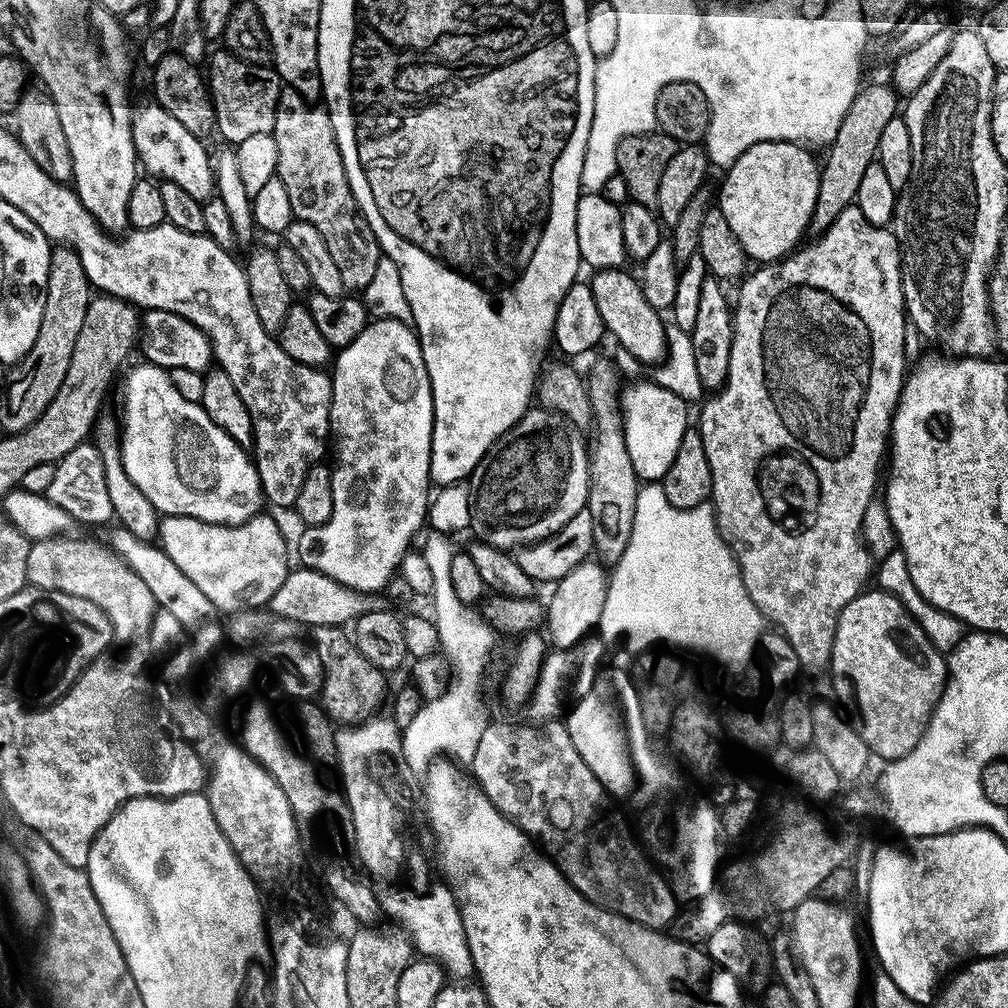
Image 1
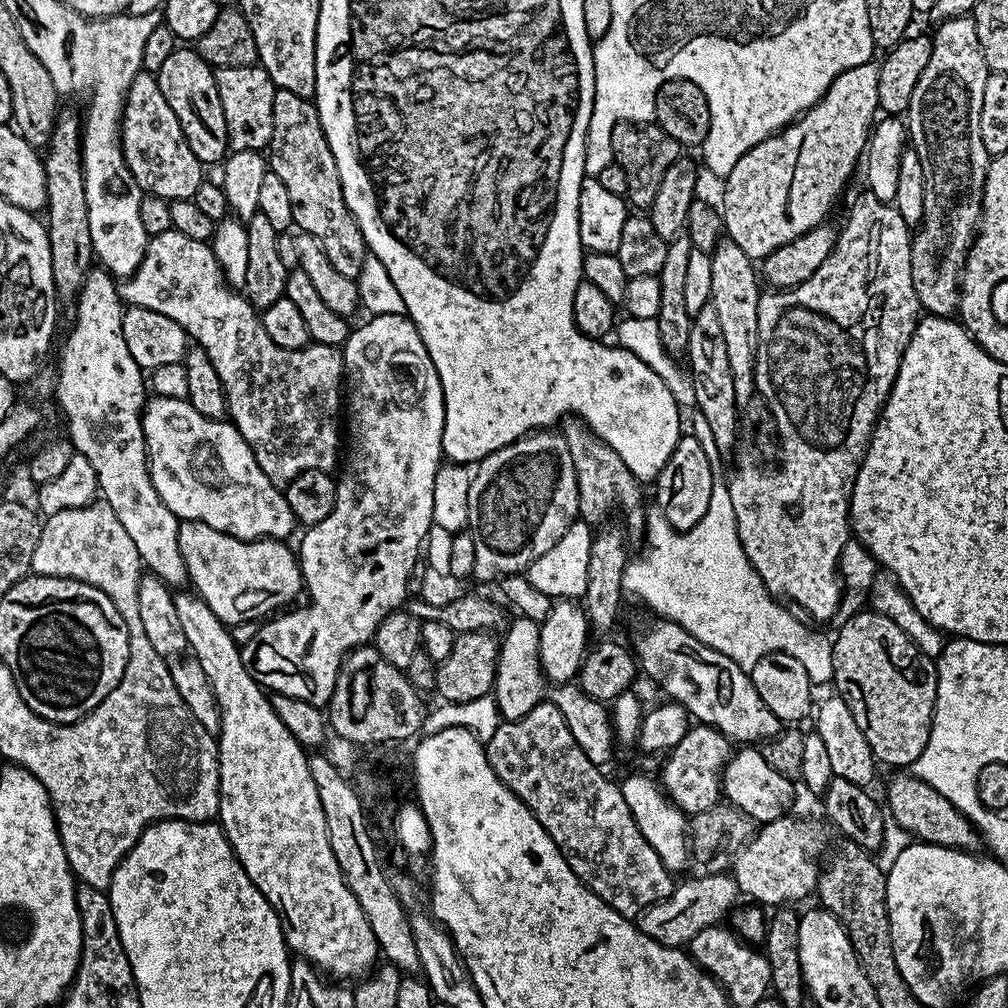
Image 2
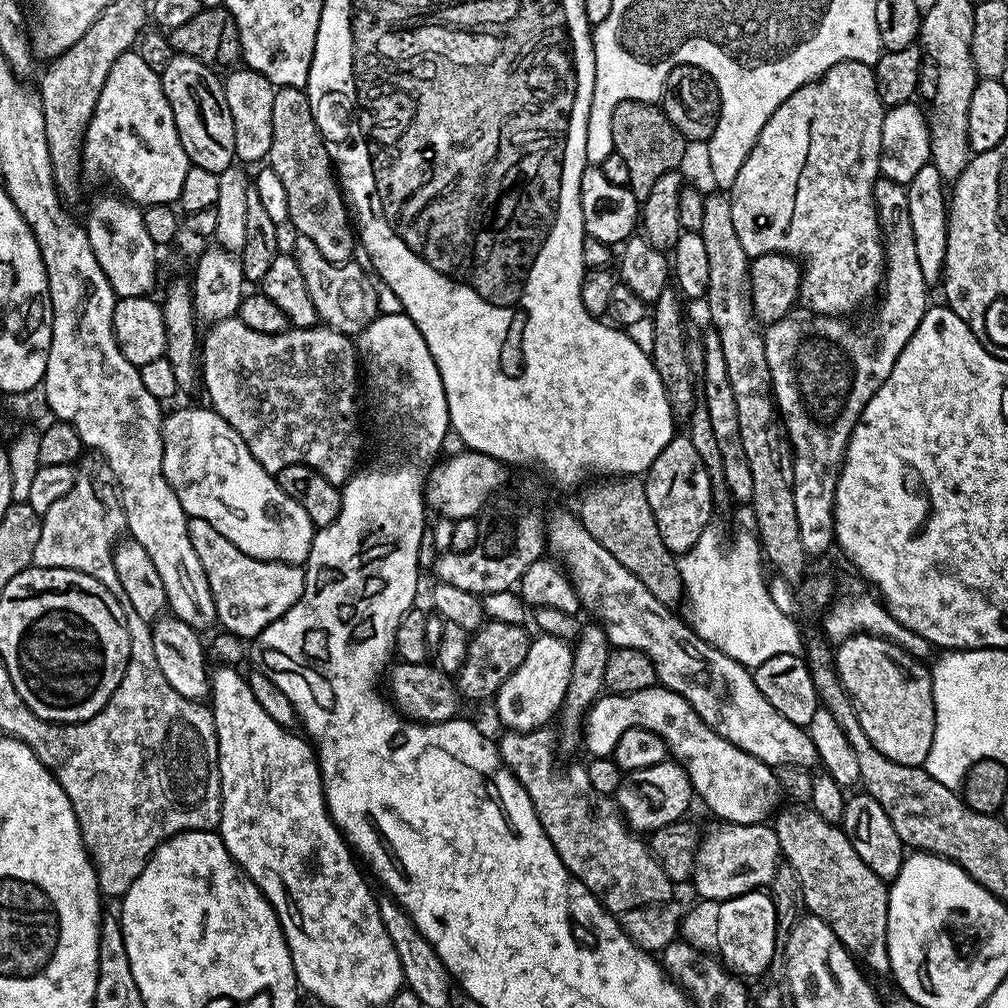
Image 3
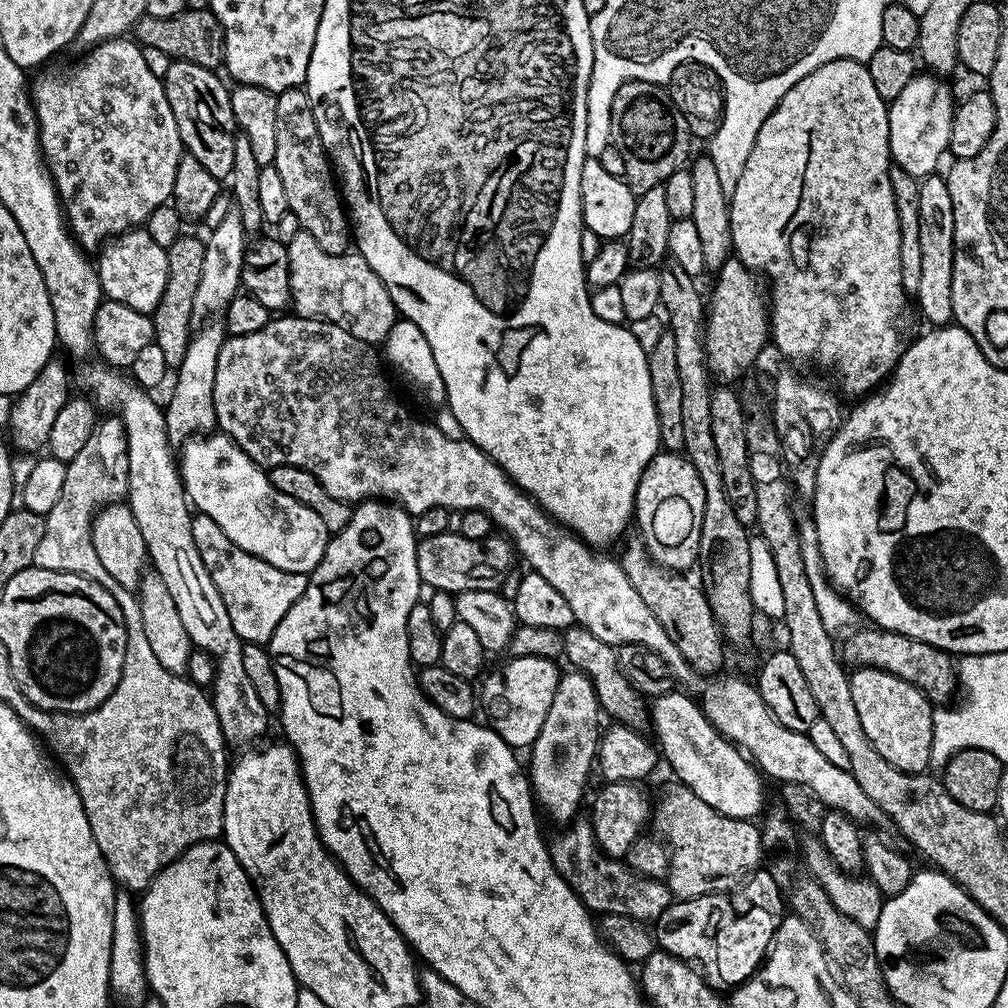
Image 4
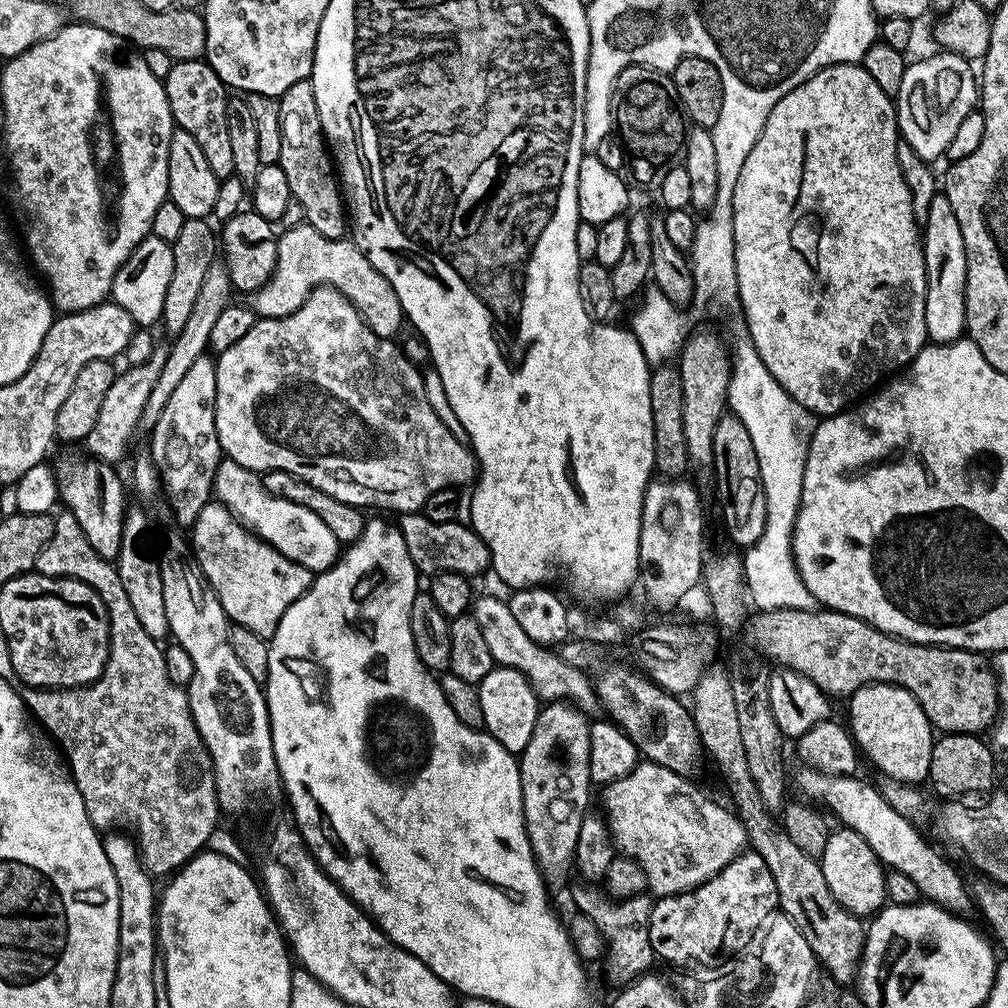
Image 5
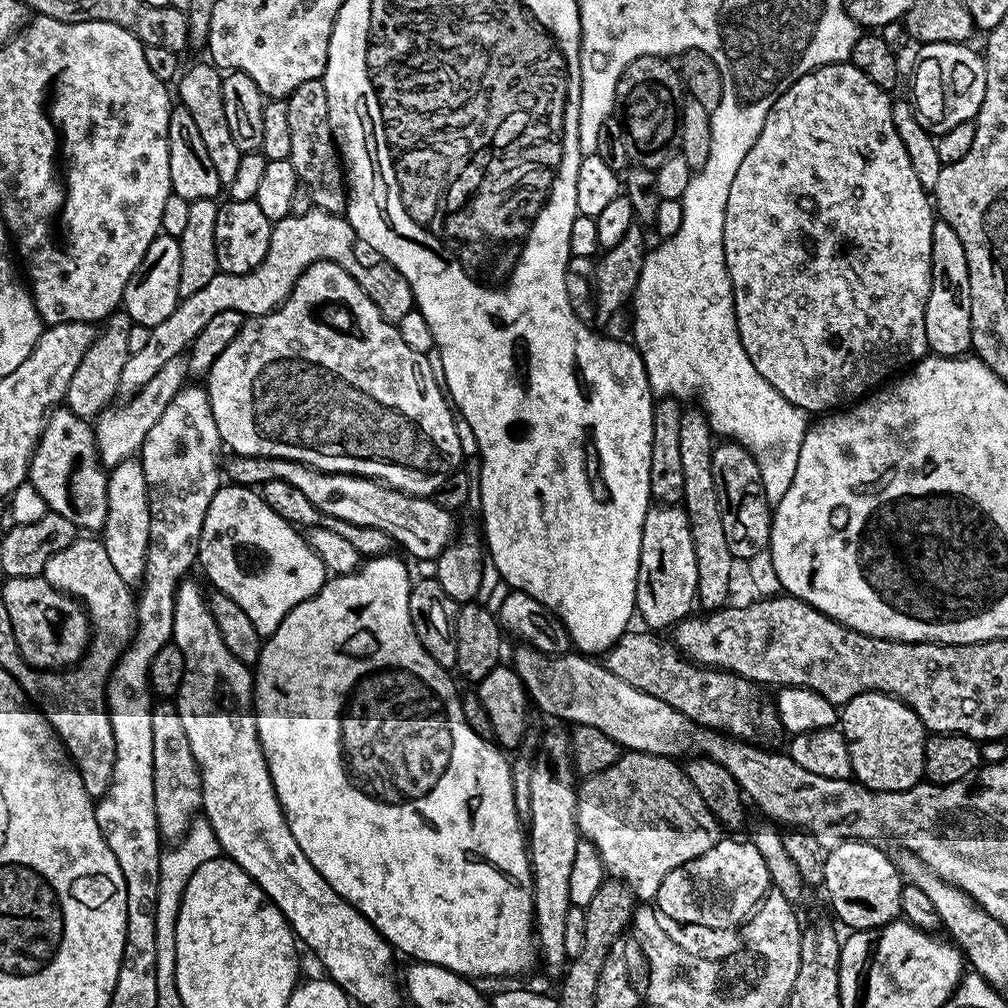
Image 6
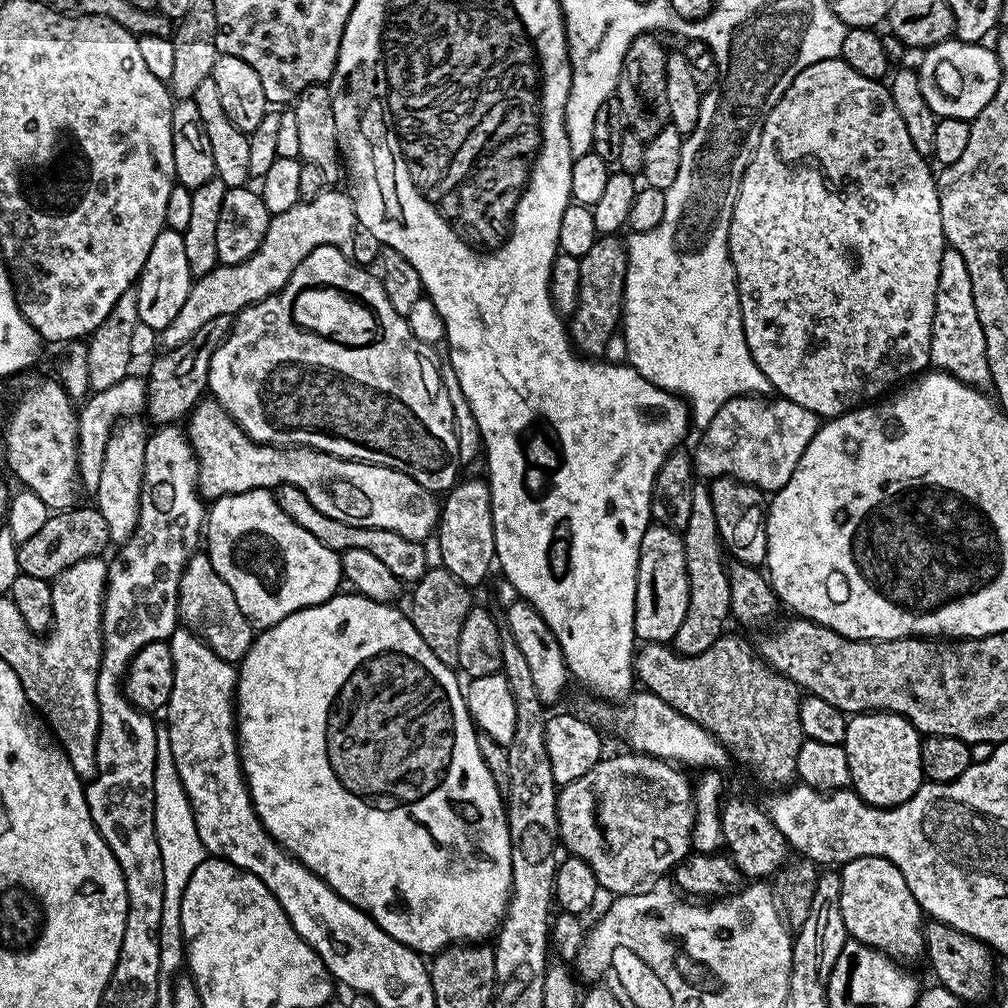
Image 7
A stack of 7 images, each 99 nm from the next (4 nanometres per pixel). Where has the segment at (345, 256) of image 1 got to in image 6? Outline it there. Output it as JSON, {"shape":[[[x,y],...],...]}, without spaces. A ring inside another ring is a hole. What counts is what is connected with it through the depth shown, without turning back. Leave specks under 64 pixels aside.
{"shape":[[[323,79],[302,82],[298,90],[294,90],[286,98],[288,113],[290,114],[290,154],[296,178],[299,183],[310,190],[313,208],[320,208],[323,212],[343,213],[348,207],[348,189],[346,187],[346,172],[342,167],[342,157],[336,147],[336,139],[330,130],[330,105],[326,102],[326,86]]]}

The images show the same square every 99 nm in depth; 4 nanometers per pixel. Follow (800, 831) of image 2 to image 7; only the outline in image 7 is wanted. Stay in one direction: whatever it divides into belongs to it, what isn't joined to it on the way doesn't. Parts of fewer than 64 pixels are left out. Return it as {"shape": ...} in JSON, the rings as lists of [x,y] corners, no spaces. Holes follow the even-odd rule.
{"shape":[[[624,750],[621,756],[605,755],[594,770],[559,789],[556,798],[559,843],[563,847],[565,844],[571,855],[588,863],[600,887],[614,894],[635,892],[653,878],[671,873],[689,855],[696,811],[692,805],[693,787],[679,771],[683,772],[675,763],[659,760],[657,756]]]}

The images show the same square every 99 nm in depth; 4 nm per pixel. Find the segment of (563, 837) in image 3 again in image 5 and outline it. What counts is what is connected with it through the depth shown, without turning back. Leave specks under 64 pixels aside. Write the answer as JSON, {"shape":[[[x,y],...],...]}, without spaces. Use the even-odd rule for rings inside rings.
{"shape":[[[592,882],[573,883],[570,888],[575,911],[588,915],[597,923],[598,930],[606,937],[606,955],[603,957],[604,972],[615,986],[633,984],[638,977],[645,975],[654,961],[650,942],[650,914],[654,903],[651,895],[613,898],[603,887]]]}

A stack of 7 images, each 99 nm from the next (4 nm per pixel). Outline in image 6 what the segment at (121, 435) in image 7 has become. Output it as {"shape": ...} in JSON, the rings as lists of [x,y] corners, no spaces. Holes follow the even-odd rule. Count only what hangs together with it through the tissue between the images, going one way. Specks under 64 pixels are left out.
{"shape":[[[123,459],[108,472],[106,490],[106,522],[102,533],[102,543],[110,557],[114,570],[130,586],[136,586],[144,579],[146,554],[150,542],[150,502],[146,474],[140,460]]]}

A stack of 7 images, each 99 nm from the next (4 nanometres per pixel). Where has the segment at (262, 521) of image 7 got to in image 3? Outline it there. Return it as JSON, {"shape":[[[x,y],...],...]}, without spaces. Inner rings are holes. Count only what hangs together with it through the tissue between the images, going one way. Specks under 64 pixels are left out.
{"shape":[[[202,518],[189,519],[188,533],[190,546],[194,546],[194,554],[198,554],[202,570],[206,570],[216,619],[223,631],[241,638],[255,638],[259,632],[266,630],[266,626],[270,626],[270,622],[282,618],[282,614],[286,614],[298,598],[302,598],[304,570],[301,565],[250,558],[250,554],[242,554],[234,542],[222,538],[222,534],[218,534],[218,530]]]}

